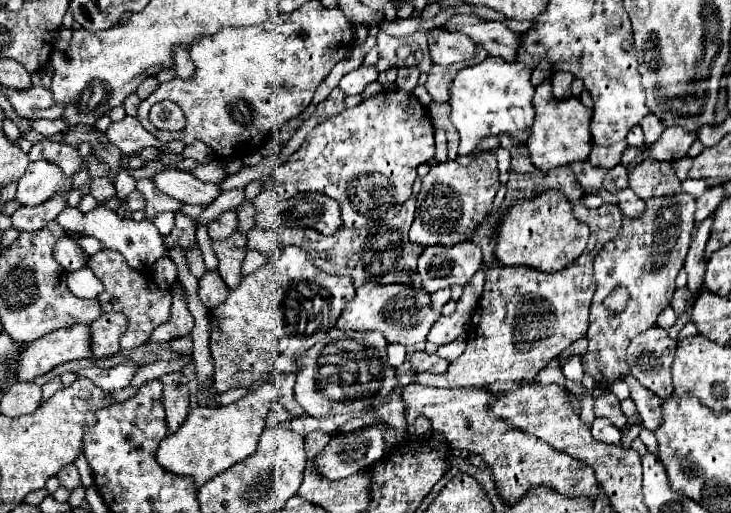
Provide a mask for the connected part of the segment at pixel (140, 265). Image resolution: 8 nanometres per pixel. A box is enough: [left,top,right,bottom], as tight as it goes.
[55,205,165,271]

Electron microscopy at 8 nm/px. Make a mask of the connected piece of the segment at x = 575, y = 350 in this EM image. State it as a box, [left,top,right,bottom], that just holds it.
[560,339,588,367]

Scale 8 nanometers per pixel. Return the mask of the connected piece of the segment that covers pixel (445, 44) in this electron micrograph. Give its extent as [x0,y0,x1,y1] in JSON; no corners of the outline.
[429,27,475,65]

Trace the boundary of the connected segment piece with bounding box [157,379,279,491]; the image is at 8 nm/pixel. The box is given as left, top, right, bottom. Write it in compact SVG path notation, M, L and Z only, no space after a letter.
M267 381L255 389L245 399L213 409L197 405L179 431L167 435L157 449L157 463L173 475L189 475L193 479L193 489L199 491L203 483L215 475L227 471L235 463L247 459L257 449L257 439L265 429L265 419L271 401L277 397L279 381Z

